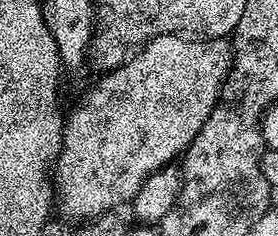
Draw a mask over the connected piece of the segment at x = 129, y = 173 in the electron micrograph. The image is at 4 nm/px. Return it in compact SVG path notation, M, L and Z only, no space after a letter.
M166 34L157 36L151 42L146 42L139 47L123 65L116 70L108 70L102 75L103 79L76 104L66 115L63 124L63 147L58 158L55 159L53 167L53 190L57 195L57 206L63 209L62 217L67 220L90 220L99 217L104 212L114 211L115 206L130 203L134 198L137 188L153 172L157 172L163 166L170 166L186 151L187 145L201 132L205 120L209 120L209 112L219 99L219 93L223 87L223 82L227 79L227 74L231 71L231 44L227 38L205 38L200 37L196 40L191 36L180 36L178 34Z

